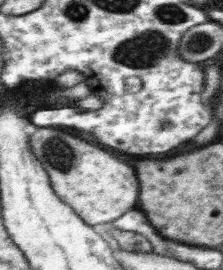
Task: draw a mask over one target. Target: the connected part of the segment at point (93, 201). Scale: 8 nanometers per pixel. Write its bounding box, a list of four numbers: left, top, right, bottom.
[31,127,141,227]

